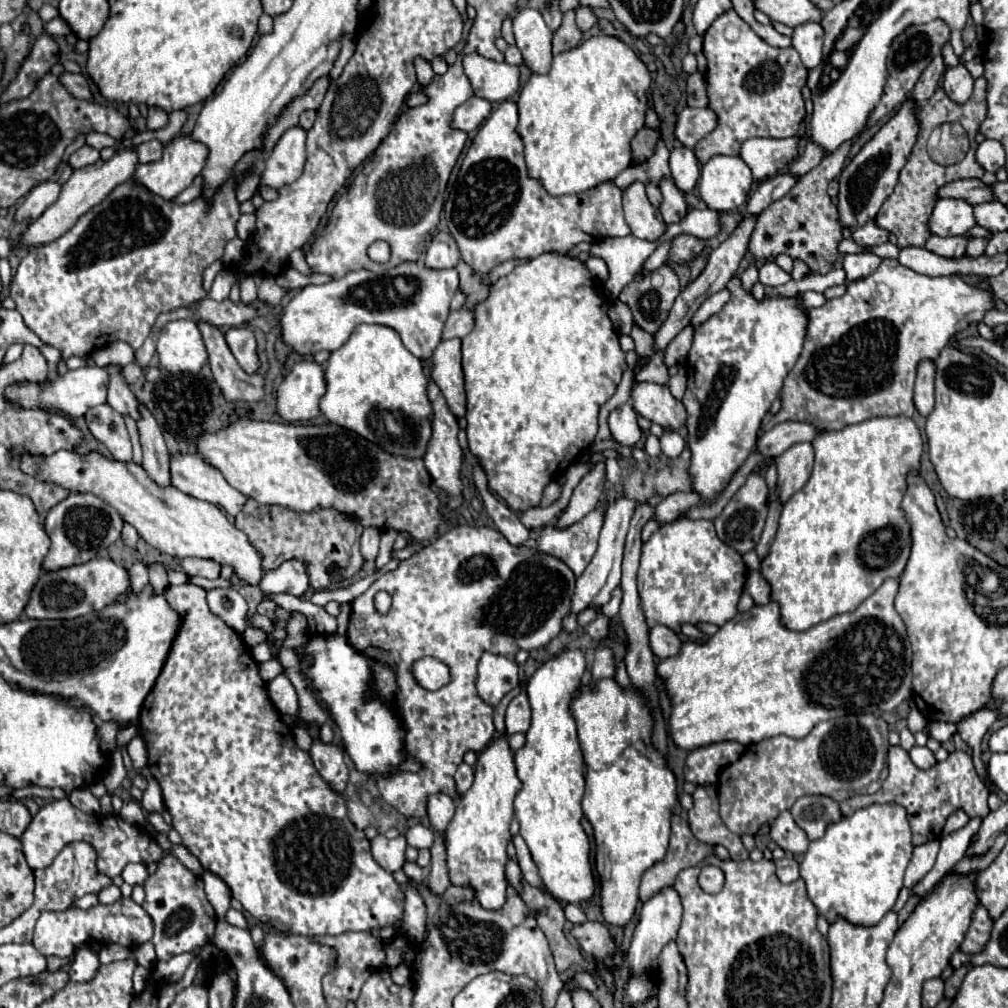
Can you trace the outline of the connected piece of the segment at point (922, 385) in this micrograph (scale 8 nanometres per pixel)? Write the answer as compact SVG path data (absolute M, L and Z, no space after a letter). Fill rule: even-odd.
M922 359L916 369L916 383L914 383L914 405L920 415L928 415L934 409L934 375L936 365L932 359Z

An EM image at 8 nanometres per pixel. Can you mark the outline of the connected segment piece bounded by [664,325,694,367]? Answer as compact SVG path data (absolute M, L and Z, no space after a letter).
M686 325L686 329L682 329L682 333L678 333L678 337L674 337L674 341L670 341L670 345L666 347L666 355L664 355L664 363L676 365L678 359L686 357L690 345L692 345L692 337L694 337L694 325Z

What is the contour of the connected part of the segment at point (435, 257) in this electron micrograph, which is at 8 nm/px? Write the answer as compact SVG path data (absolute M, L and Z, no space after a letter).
M438 233L426 251L426 267L430 269L456 267L458 259L460 259L460 251L454 237L450 237L450 233Z

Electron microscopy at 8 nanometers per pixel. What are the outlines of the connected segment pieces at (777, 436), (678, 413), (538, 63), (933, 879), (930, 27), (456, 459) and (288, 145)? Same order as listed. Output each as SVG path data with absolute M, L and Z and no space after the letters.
M786 421L786 423L778 423L770 431L766 431L758 439L756 445L758 445L760 453L764 453L766 457L780 457L794 443L814 441L820 433L824 433L824 431L818 429L818 427L814 427L814 425L810 425L810 423Z
M636 383L632 387L632 407L638 415L664 429L678 431L686 423L686 409L666 385Z
M522 9L512 19L516 45L532 73L548 73L552 63L552 31L536 9Z
M974 817L968 821L966 827L950 833L950 835L944 835L940 839L940 853L938 853L938 859L936 859L936 865L932 867L932 871L920 879L914 887L912 887L912 893L922 897L926 895L964 855L966 855L966 847L972 839L972 835L978 831L982 819L980 817Z
M936 19L936 21L930 21L926 25L912 25L908 27L902 35L896 37L896 41L892 43L892 51L890 51L890 57L888 57L888 81L886 81L886 87L884 87L884 95L882 95L882 101L880 105L872 111L870 115L870 121L868 121L868 127L874 125L880 117L884 117L886 113L894 111L896 107L900 107L908 95L910 95L910 89L914 89L918 77L922 75L922 71L926 69L926 65L942 51L942 47L950 41L950 29L944 21Z
M424 359L422 365L424 365L424 375L428 379L428 389L426 389L428 399L430 399L430 405L432 405L432 411L434 411L434 415L432 415L432 437L430 437L430 445L428 445L426 453L424 453L424 465L430 471L434 483L448 493L450 507L458 509L460 503L462 503L462 497L460 497L460 493L462 493L462 481L460 481L462 449L460 449L460 443L458 443L458 437L456 437L458 435L458 423L456 423L456 417L450 413L450 409L446 405L446 399L442 397L442 391L438 389L438 385L430 377L430 373L432 373L430 361Z
M292 127L278 139L272 153L266 157L258 187L280 189L282 185L296 181L302 175L304 163L306 163L306 131L302 127Z

